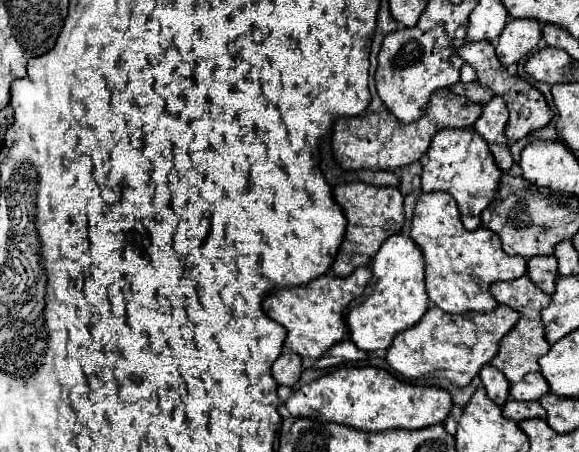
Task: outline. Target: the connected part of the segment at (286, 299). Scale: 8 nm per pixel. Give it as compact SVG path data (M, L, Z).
M357 268L353 274L349 274L345 278L339 278L333 274L323 274L305 286L283 288L283 290L269 294L263 300L265 314L287 330L287 338L285 338L287 348L283 348L283 352L271 366L271 374L277 380L277 384L295 386L295 382L299 380L301 370L303 370L301 356L319 358L327 348L331 348L333 344L337 344L345 338L345 334L347 334L347 326L343 320L345 308L349 306L351 300L355 300L363 294L369 280L371 280L369 268Z

